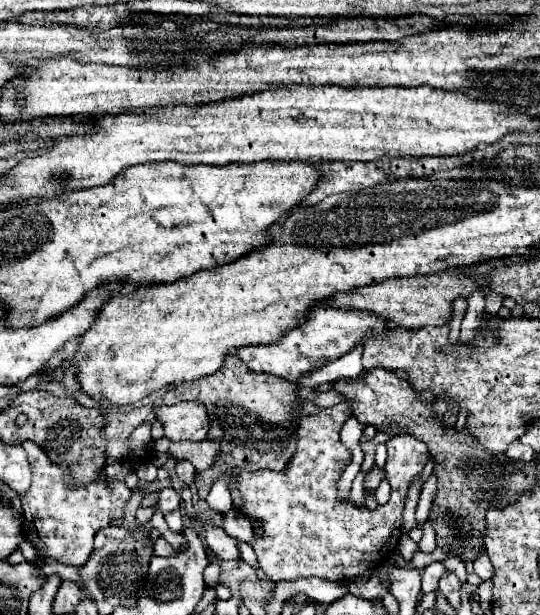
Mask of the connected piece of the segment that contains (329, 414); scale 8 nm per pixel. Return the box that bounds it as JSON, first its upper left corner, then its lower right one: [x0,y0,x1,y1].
[238,403,430,583]

